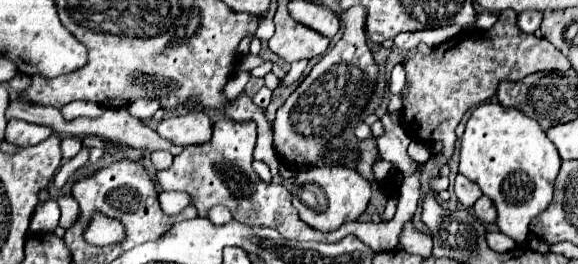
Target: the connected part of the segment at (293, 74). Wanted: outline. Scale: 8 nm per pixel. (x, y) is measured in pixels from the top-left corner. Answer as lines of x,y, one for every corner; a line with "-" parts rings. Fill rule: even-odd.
296,61
296,63
292,63
292,67
290,67
288,75
282,79
282,83
286,83
286,85
296,83
302,77
302,73
304,73
306,67
308,67
308,61

